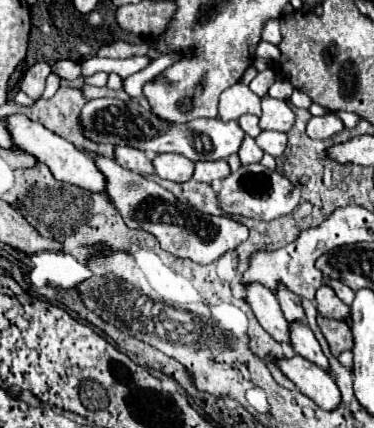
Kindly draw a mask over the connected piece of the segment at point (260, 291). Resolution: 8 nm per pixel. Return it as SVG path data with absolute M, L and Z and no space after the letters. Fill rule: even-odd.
M250 283L246 285L246 301L250 305L250 309L254 311L258 323L280 343L288 343L288 321L282 315L282 309L274 297L274 293L270 293L270 289L266 289L264 285L258 283Z

